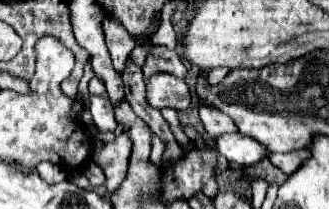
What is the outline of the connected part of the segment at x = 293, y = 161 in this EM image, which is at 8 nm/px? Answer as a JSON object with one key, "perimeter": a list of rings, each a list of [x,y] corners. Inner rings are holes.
{"perimeter":[[[300,149],[300,151],[290,151],[290,153],[274,153],[270,155],[270,161],[282,169],[286,175],[292,175],[294,171],[300,169],[300,165],[310,157],[308,149]]]}

